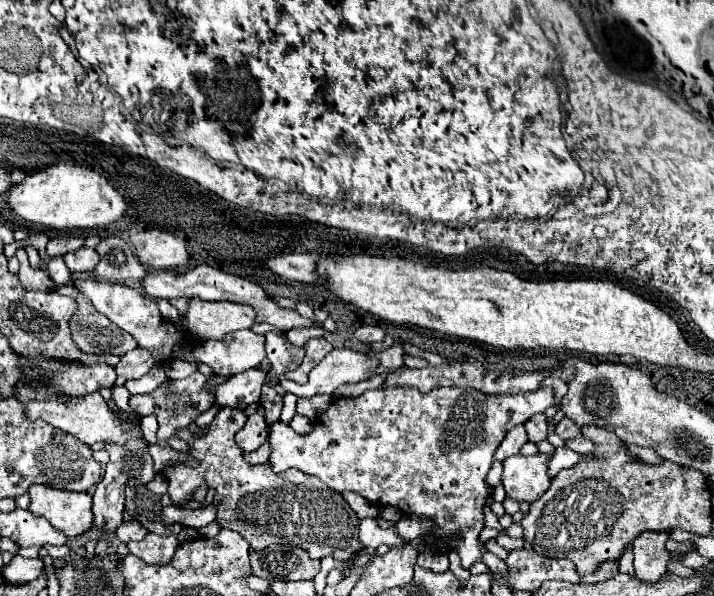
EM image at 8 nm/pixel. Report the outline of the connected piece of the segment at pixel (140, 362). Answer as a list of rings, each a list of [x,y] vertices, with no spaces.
[[[133,349],[133,351],[129,351],[129,353],[125,353],[121,357],[121,361],[115,367],[115,371],[117,371],[119,377],[139,379],[139,377],[143,377],[155,365],[159,365],[159,361],[155,361],[151,357],[151,353],[143,353],[141,349]]]

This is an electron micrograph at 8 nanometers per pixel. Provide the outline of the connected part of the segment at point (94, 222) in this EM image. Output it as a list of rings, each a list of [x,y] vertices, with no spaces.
[[[73,163],[51,165],[43,171],[27,175],[23,181],[15,183],[9,191],[5,191],[1,197],[7,209],[13,211],[13,215],[49,229],[105,227],[121,219],[123,213],[127,211],[125,199],[115,187],[109,185],[109,181],[105,181],[103,175]]]

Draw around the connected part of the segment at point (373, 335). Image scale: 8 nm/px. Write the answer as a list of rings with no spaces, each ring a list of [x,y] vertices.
[[[359,327],[355,331],[355,337],[361,343],[373,343],[373,341],[383,341],[385,339],[385,331],[381,327]]]

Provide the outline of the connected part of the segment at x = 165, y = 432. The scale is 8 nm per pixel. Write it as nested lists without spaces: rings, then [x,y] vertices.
[[[199,371],[193,373],[187,379],[166,380],[159,386],[159,389],[152,394],[137,394],[131,395],[129,399],[129,411],[135,411],[137,415],[145,417],[145,415],[155,415],[159,421],[159,445],[167,445],[165,439],[173,437],[177,427],[187,427],[189,423],[195,421],[197,415],[201,415],[203,411],[207,411],[211,407],[211,397],[213,391],[205,391],[205,383],[209,379],[205,375],[201,375]]]

